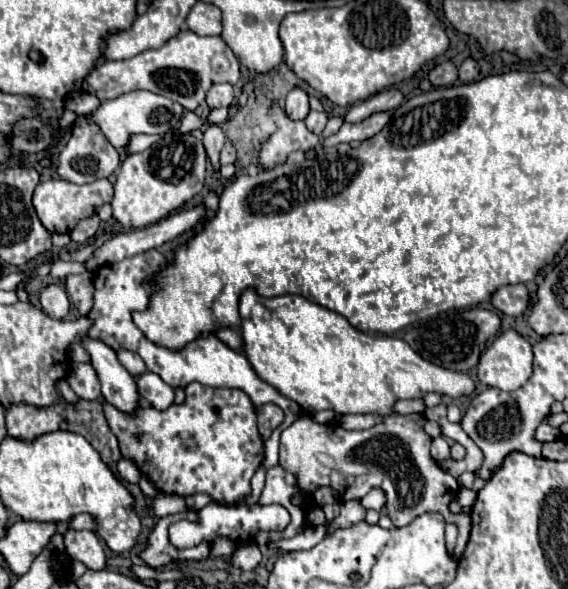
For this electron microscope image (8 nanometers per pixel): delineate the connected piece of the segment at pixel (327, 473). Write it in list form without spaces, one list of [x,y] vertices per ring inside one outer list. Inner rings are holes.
[[[390,414],[390,416],[384,416],[384,420],[380,424],[372,426],[368,430],[352,430],[352,432],[348,432],[348,430],[336,426],[336,424],[316,424],[310,416],[300,416],[292,426],[288,426],[282,432],[282,438],[280,438],[280,466],[284,470],[292,472],[298,478],[298,484],[306,494],[312,494],[320,486],[334,486],[340,492],[340,496],[346,498],[346,502],[348,502],[348,500],[356,500],[356,496],[360,496],[360,494],[368,494],[370,488],[384,490],[388,516],[394,522],[394,526],[398,526],[398,528],[408,526],[416,516],[422,516],[426,512],[442,514],[448,524],[456,524],[456,528],[458,528],[458,546],[454,550],[454,558],[460,560],[462,552],[466,550],[468,538],[470,538],[472,520],[470,520],[470,514],[456,514],[454,516],[448,510],[448,504],[454,500],[454,496],[456,496],[460,486],[430,456],[432,438],[422,430],[424,422],[426,422],[426,418],[422,414],[408,414],[408,416]],[[322,456],[328,458],[330,468],[324,468],[320,464]]]

